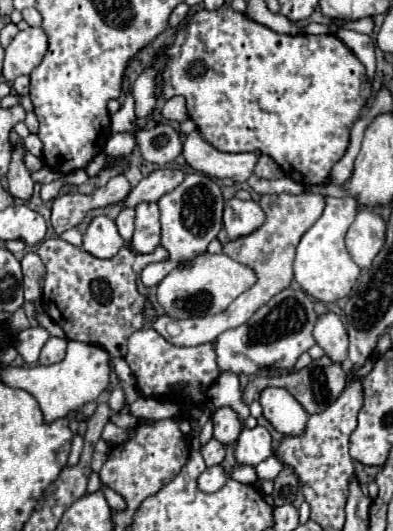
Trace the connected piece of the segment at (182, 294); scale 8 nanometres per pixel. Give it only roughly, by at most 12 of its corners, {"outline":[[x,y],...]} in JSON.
{"outline":[[203,254],[169,272],[173,318],[219,314],[255,282],[249,266]]}

